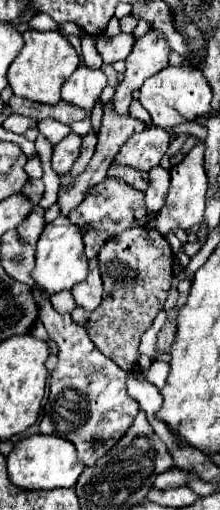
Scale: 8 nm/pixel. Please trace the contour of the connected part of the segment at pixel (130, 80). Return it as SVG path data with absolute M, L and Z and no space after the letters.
M149 30L145 36L141 36L135 42L133 52L125 60L125 66L127 66L125 78L117 86L117 92L113 98L113 104L119 112L129 112L131 94L139 90L149 76L169 66L169 54L171 54L171 48L163 32L159 30Z

